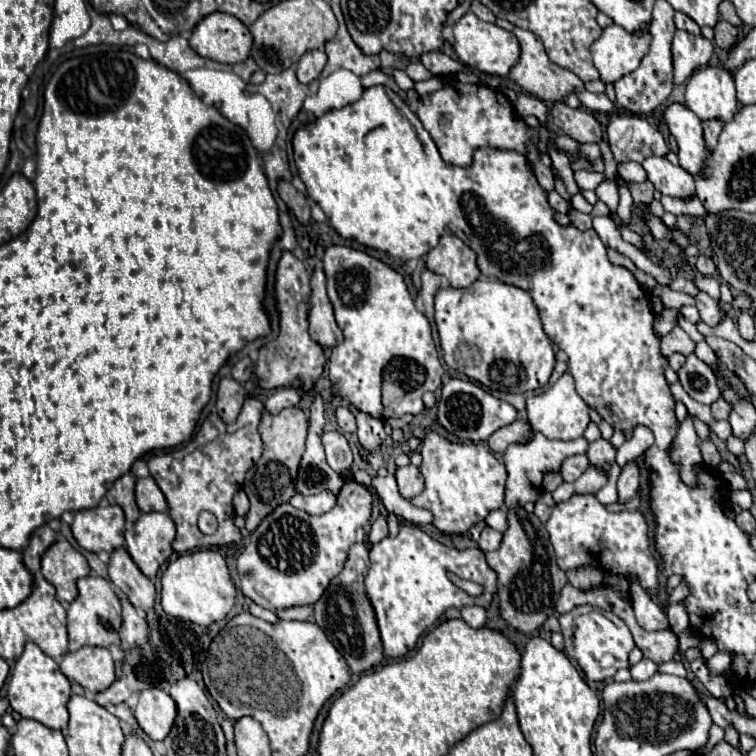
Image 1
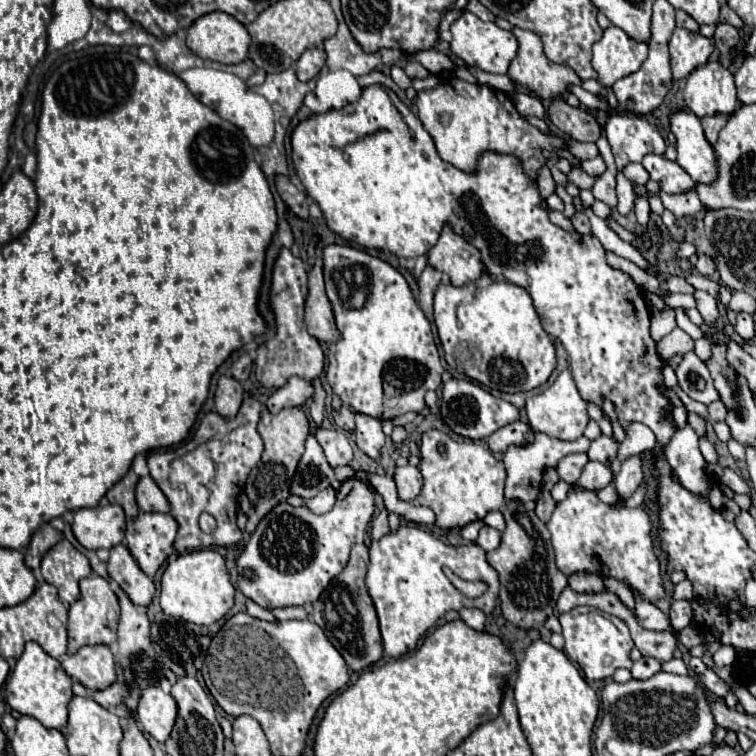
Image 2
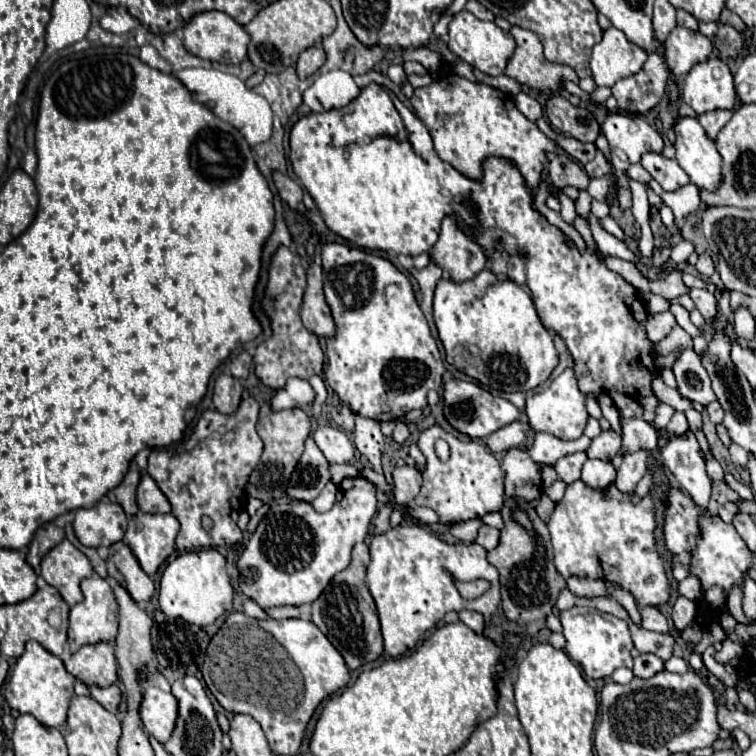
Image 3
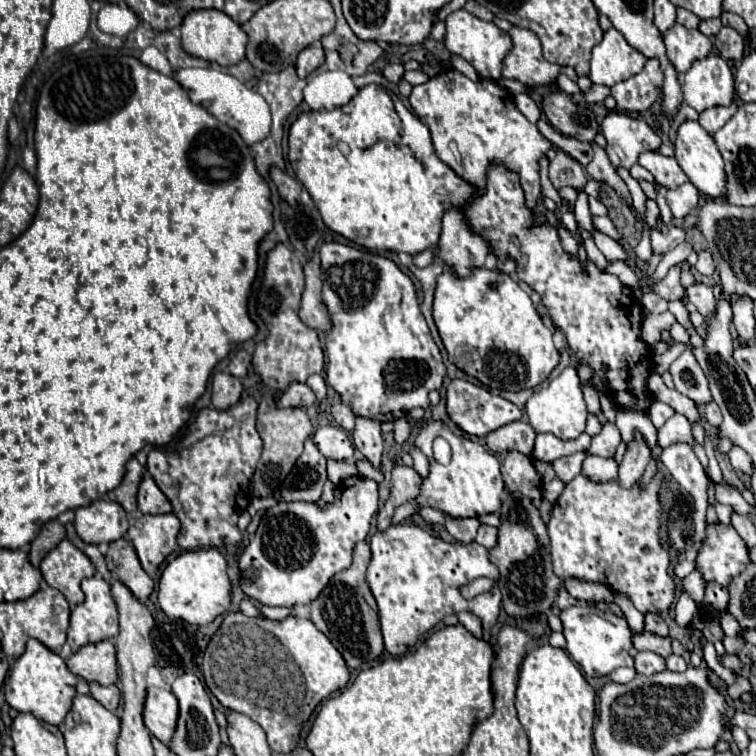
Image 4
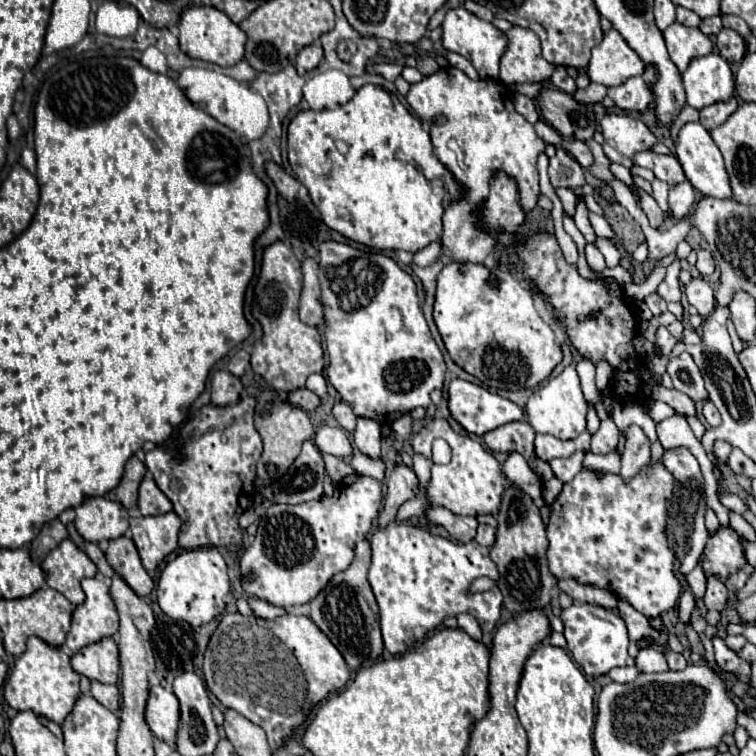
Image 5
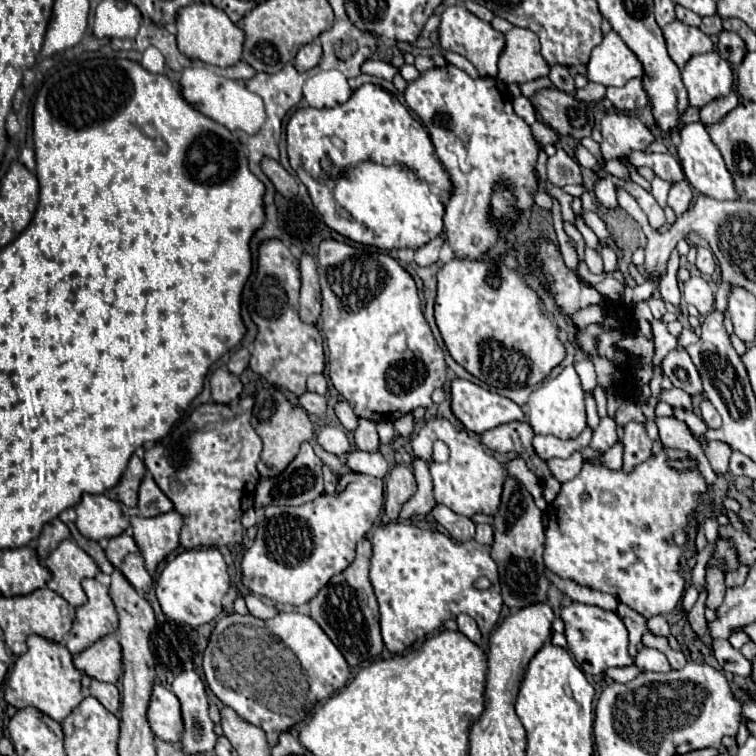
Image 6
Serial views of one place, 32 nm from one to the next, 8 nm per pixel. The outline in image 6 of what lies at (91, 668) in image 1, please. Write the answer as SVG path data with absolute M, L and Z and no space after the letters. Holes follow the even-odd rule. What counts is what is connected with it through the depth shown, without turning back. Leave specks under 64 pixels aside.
M108 634L82 654L76 654L74 666L94 680L116 684L122 674L122 648L116 634Z

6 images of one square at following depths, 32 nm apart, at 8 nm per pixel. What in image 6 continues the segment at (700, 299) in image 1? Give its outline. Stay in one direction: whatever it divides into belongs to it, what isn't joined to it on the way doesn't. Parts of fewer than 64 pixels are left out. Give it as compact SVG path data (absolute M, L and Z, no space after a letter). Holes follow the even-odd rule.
M692 276L688 282L684 282L682 296L688 304L696 306L702 316L714 310L714 294L702 276Z

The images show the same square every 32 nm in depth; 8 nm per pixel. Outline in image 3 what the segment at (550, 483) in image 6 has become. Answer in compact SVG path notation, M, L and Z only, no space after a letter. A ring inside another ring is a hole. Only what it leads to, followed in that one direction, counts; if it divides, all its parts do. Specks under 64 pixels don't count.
M556 480L552 486L544 488L546 496L548 496L552 502L560 502L560 500L562 500L562 494L564 494L564 490L566 490L566 484L564 484L562 480Z

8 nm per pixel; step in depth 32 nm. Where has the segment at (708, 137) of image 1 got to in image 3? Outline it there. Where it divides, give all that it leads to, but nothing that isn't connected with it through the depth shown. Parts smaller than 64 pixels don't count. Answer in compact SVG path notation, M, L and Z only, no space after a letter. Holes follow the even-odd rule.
M730 108L730 110L710 110L710 112L700 114L698 120L700 120L702 128L706 130L706 134L708 134L710 138L714 138L714 136L718 134L718 130L732 118L734 110L736 110L736 108Z

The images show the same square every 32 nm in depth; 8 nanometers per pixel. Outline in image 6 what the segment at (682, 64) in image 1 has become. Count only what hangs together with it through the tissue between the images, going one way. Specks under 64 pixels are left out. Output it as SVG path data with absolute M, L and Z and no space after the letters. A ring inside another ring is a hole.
M680 20L666 24L662 30L668 44L668 54L678 64L678 68L682 68L682 62L686 62L690 54L704 54L706 50L714 48L712 40L700 28L688 26Z

